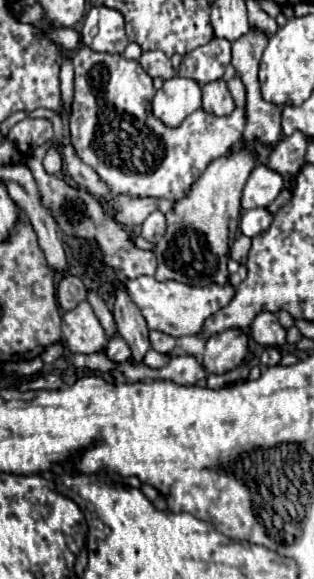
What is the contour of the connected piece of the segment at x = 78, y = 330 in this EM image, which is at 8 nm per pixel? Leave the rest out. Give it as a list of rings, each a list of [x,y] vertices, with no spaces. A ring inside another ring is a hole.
[[[82,301],[76,309],[62,315],[62,327],[66,347],[72,353],[96,353],[106,347],[106,333],[94,315],[88,301]]]

